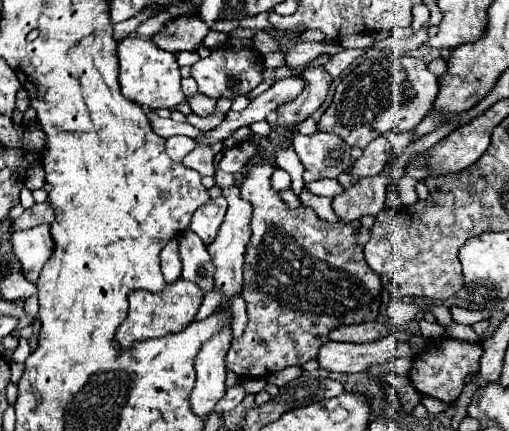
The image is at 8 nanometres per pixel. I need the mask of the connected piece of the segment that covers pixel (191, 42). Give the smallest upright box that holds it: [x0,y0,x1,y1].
[152,19,208,51]

